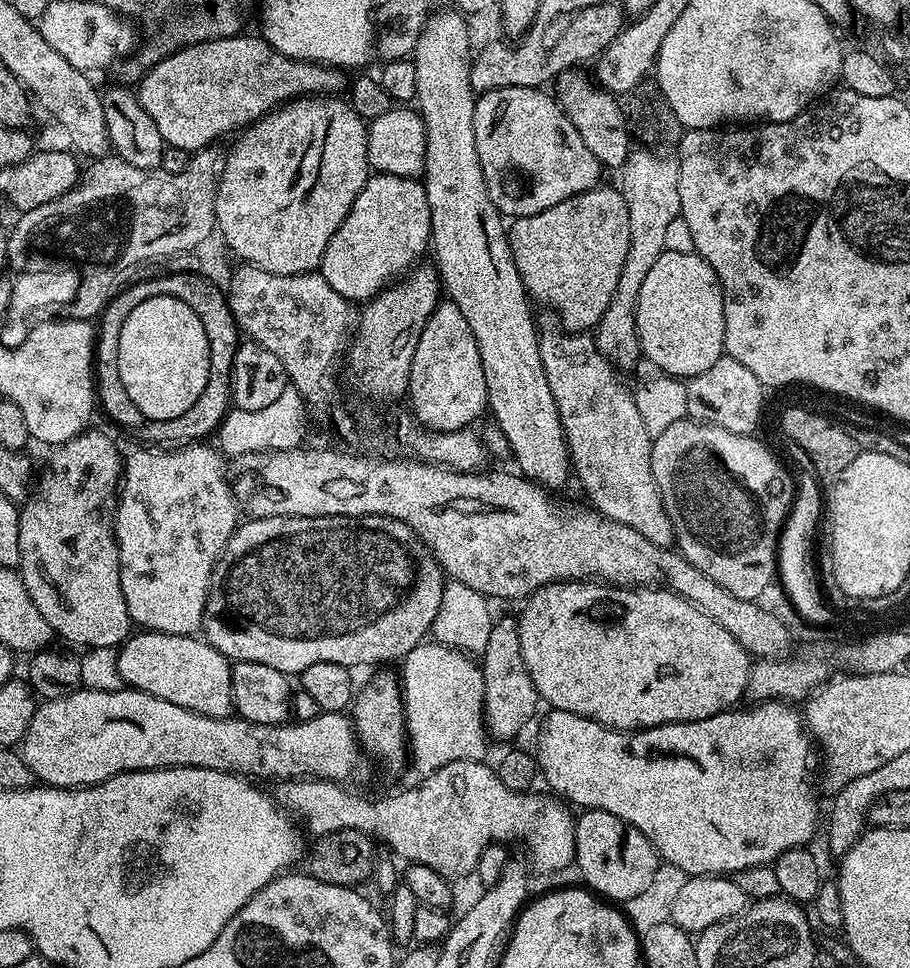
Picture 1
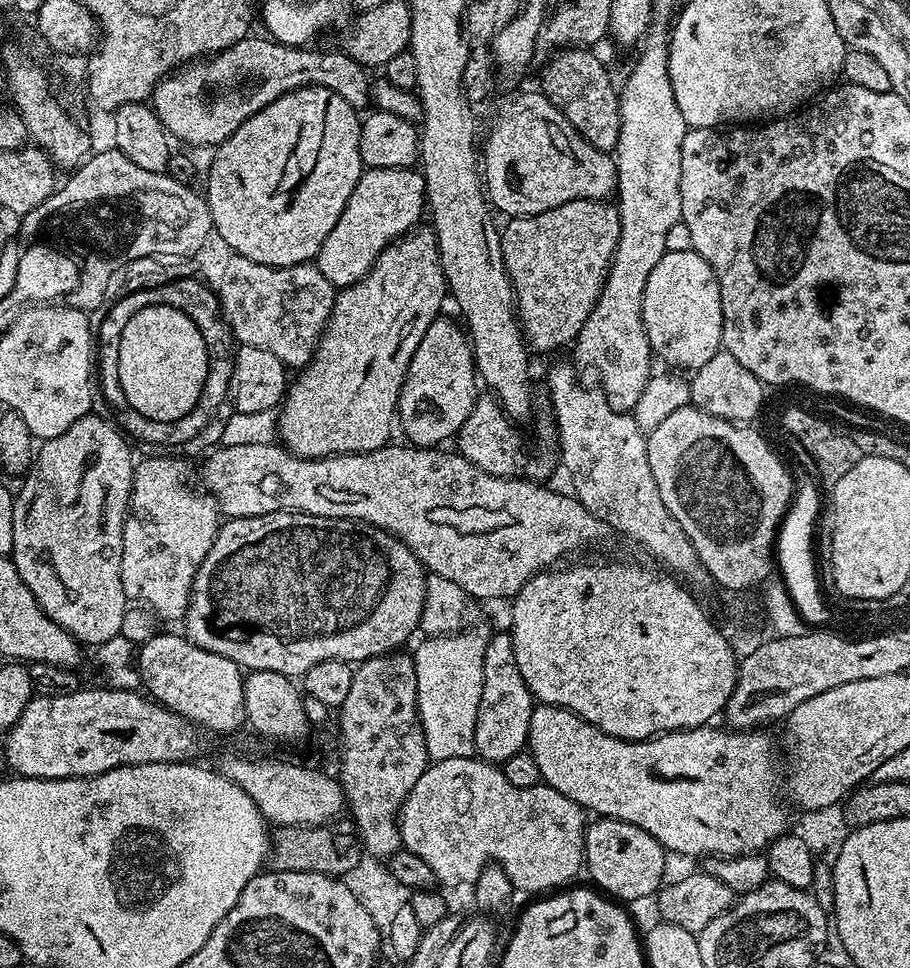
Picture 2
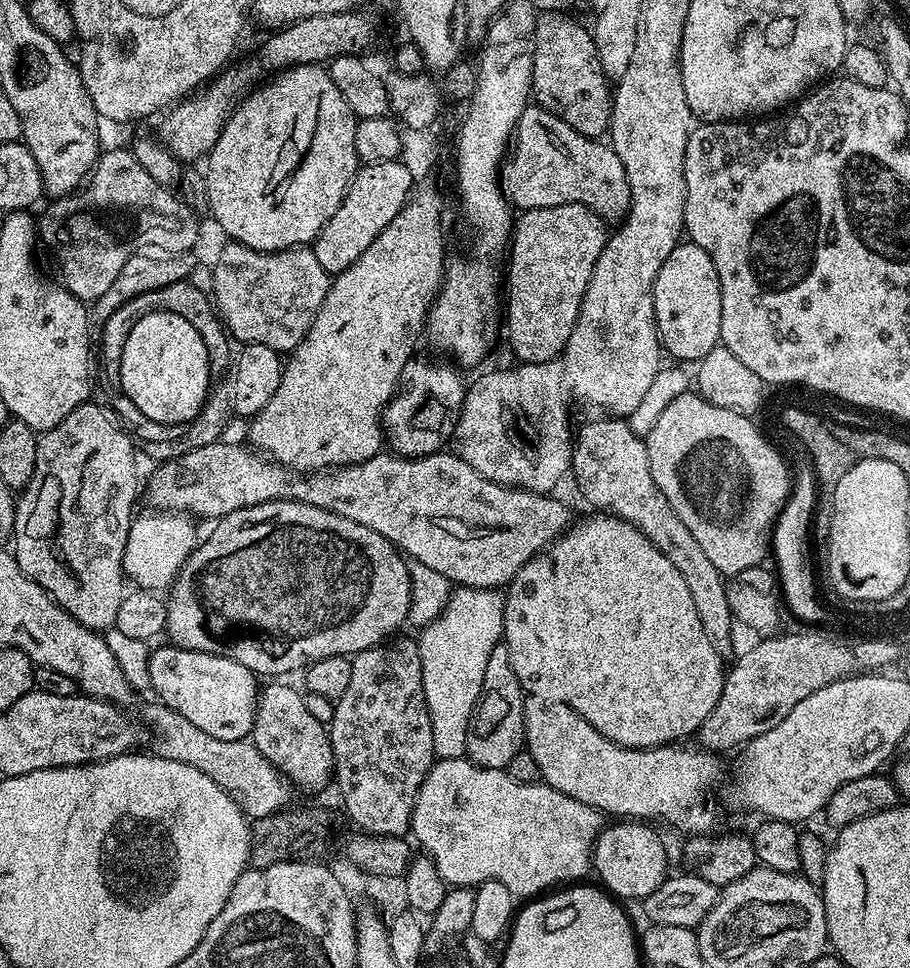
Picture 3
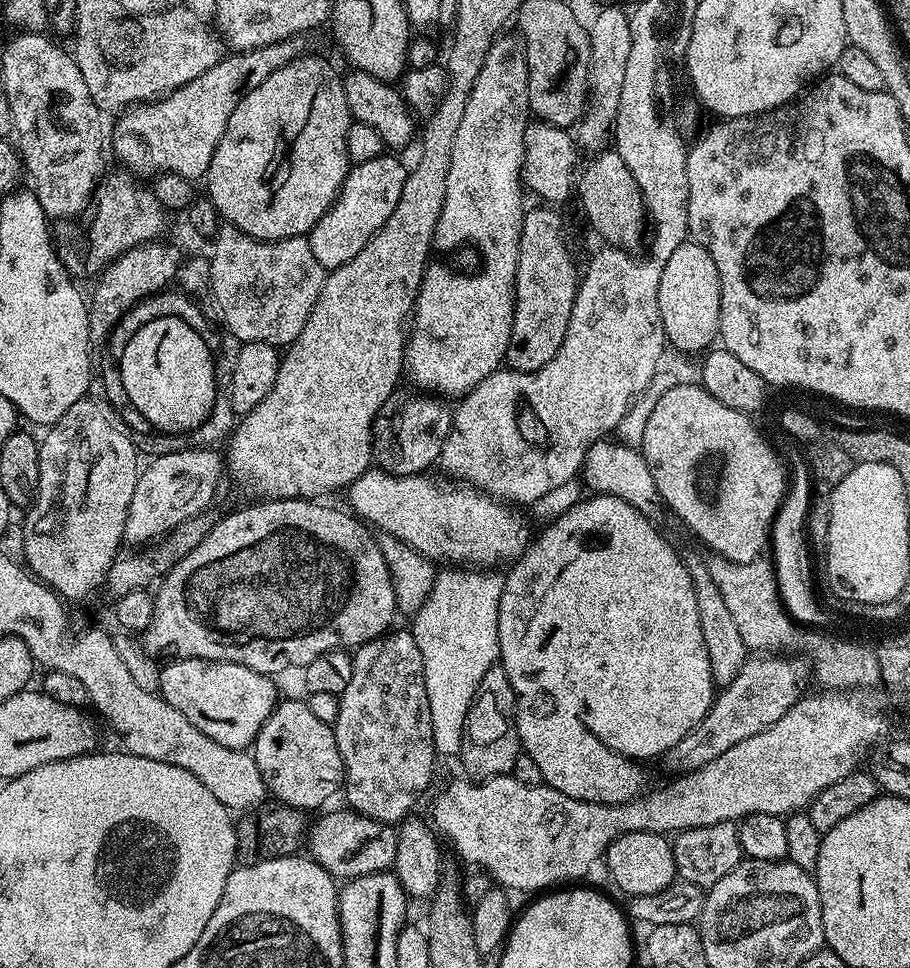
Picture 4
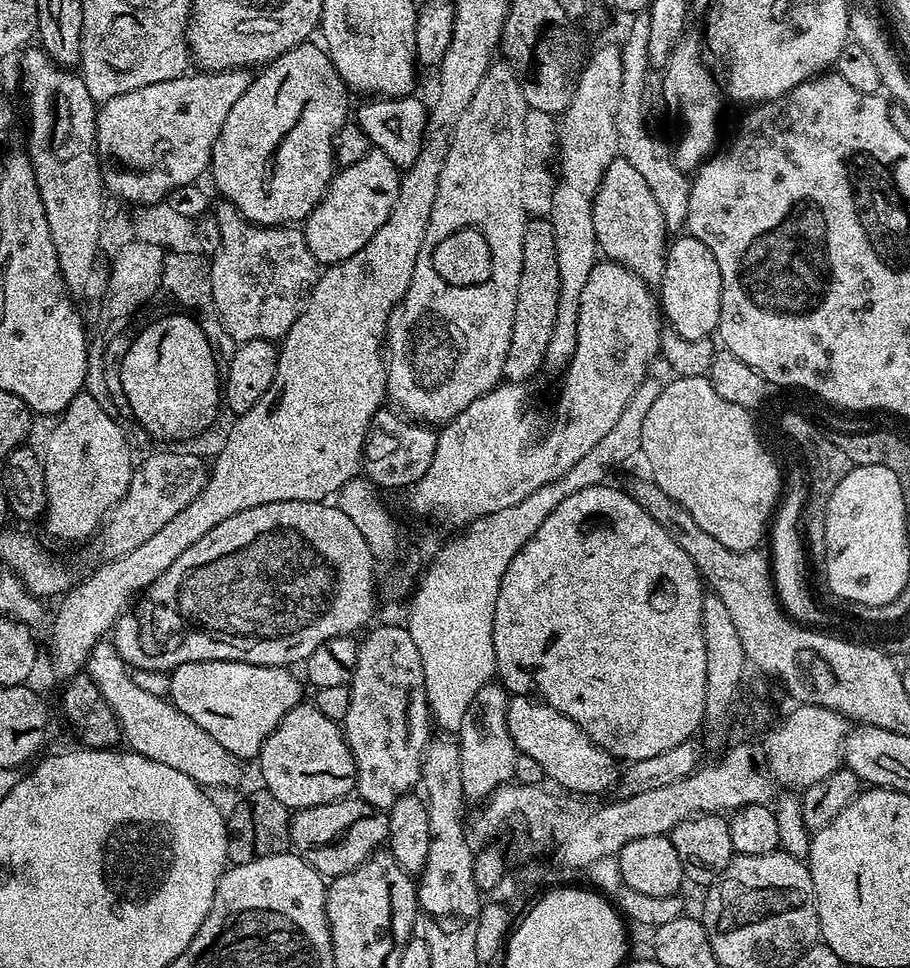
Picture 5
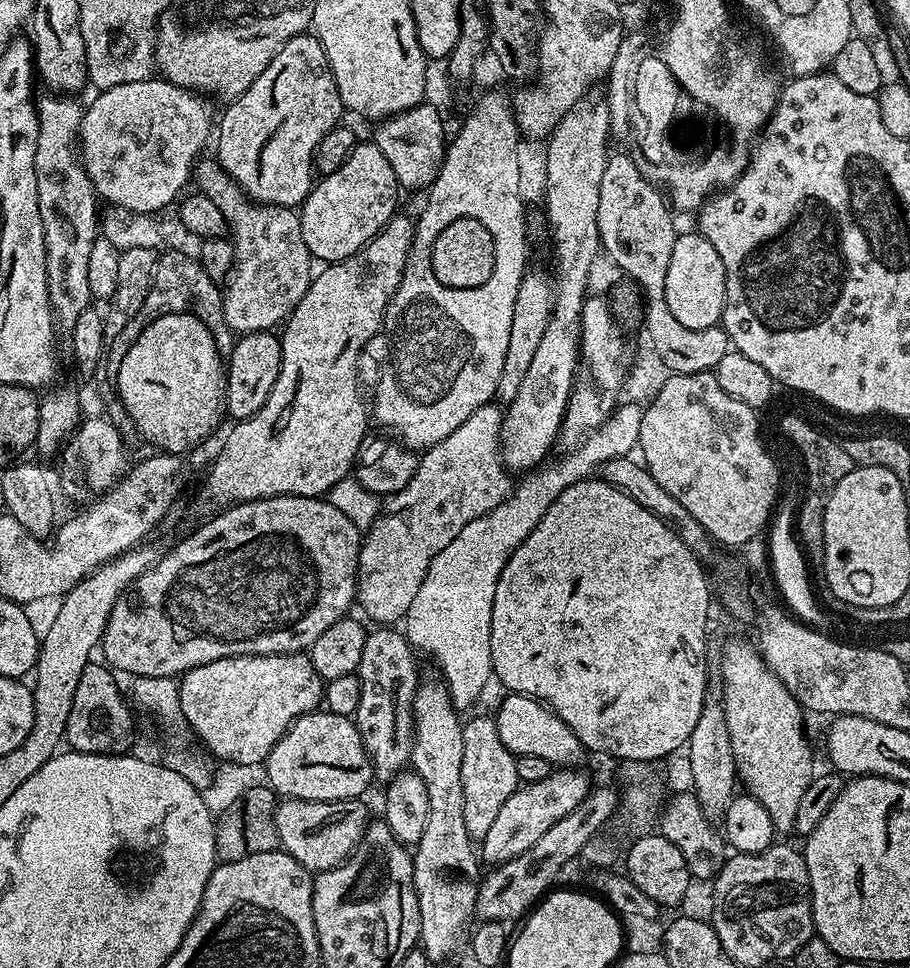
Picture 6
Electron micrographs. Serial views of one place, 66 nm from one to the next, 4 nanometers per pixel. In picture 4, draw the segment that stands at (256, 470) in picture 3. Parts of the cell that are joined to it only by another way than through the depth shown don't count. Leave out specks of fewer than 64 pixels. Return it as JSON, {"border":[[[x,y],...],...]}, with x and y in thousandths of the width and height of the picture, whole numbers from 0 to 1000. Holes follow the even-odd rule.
{"border":[[[209,462],[195,468],[178,469],[164,474],[160,479],[154,483],[147,514],[143,514],[143,527],[138,531],[136,557],[142,563],[162,563],[184,554],[209,534],[227,530],[248,493],[247,472],[243,468],[241,471],[232,462]],[[410,481],[388,500],[382,501],[380,511],[382,511],[384,523],[381,524],[410,546],[418,545],[413,548],[421,553],[432,554],[446,560],[446,564],[451,564],[459,572],[476,581],[485,579],[488,582],[485,584],[488,585],[545,585],[541,583],[558,585],[570,579],[582,561],[581,534],[579,532],[576,534],[570,524],[551,519],[543,512],[536,512],[520,500],[496,494],[487,495],[479,497],[475,490],[438,492],[429,490],[416,481]]]}

